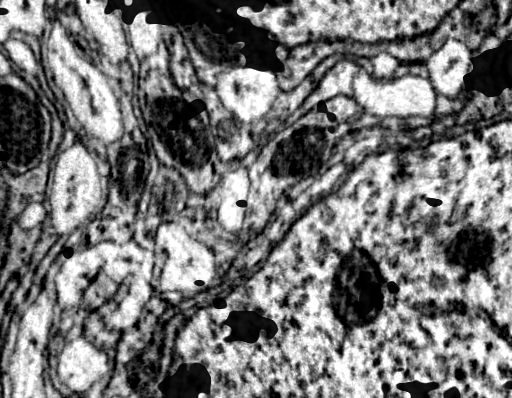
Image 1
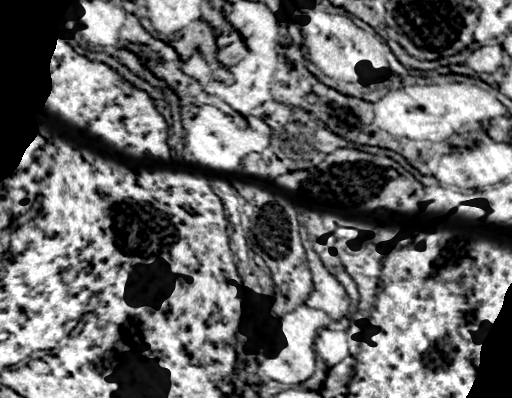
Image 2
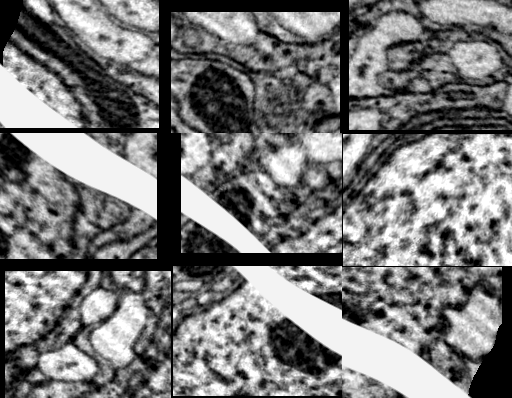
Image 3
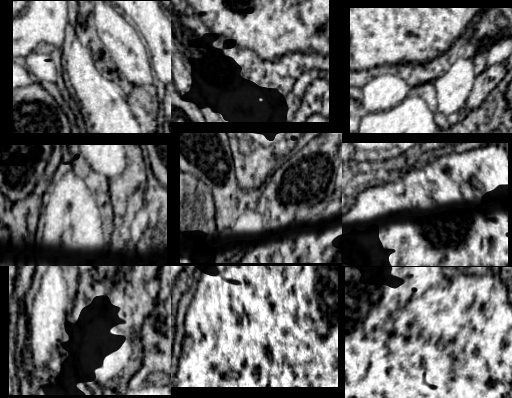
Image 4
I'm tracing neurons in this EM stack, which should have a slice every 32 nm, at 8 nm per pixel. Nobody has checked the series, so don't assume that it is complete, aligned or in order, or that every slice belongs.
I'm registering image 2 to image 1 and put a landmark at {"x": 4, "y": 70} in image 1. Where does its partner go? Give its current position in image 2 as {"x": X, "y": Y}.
{"x": 477, "y": 32}

